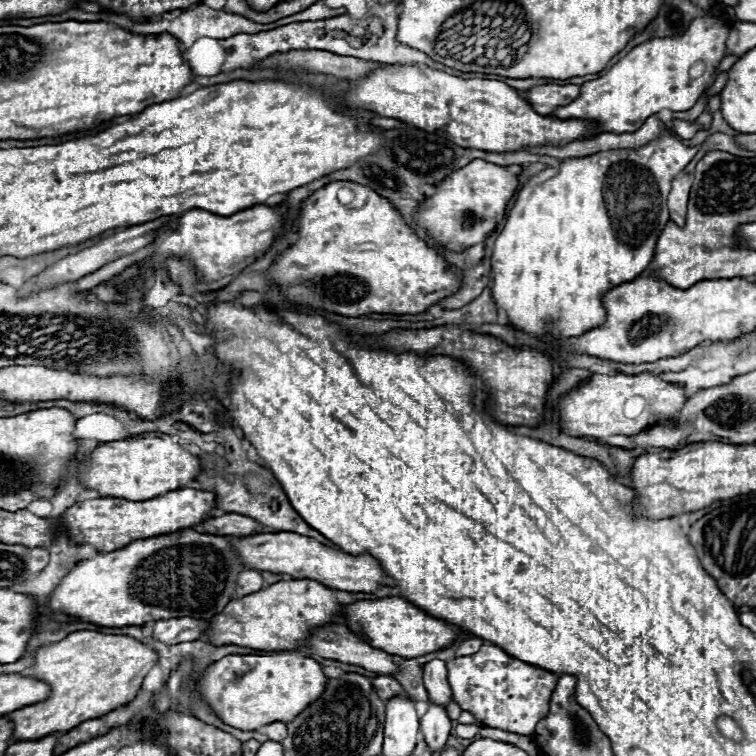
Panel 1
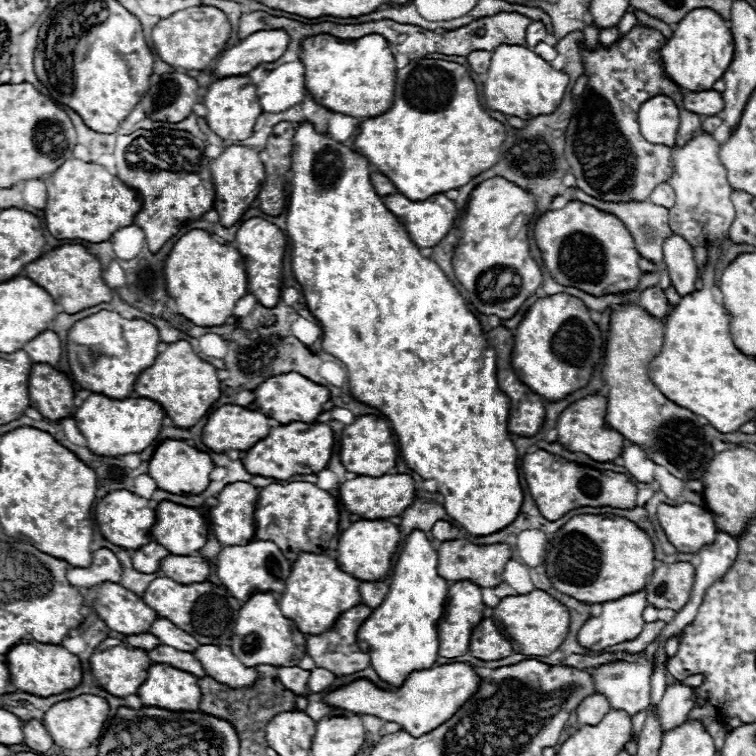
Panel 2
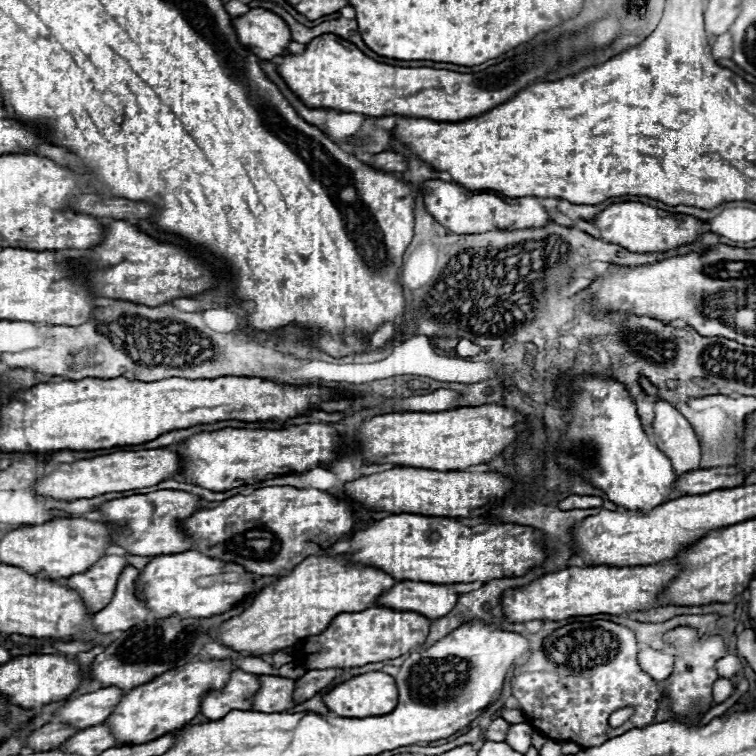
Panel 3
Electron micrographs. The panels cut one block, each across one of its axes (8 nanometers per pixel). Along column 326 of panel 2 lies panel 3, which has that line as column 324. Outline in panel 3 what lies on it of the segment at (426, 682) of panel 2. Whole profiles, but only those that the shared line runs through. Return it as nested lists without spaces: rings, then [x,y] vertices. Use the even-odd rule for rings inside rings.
[[[376,670],[376,672],[366,672],[348,678],[346,682],[334,686],[328,694],[324,694],[324,704],[328,706],[330,712],[342,718],[366,718],[366,716],[384,716],[390,714],[396,708],[398,702],[398,692],[394,678]]]

